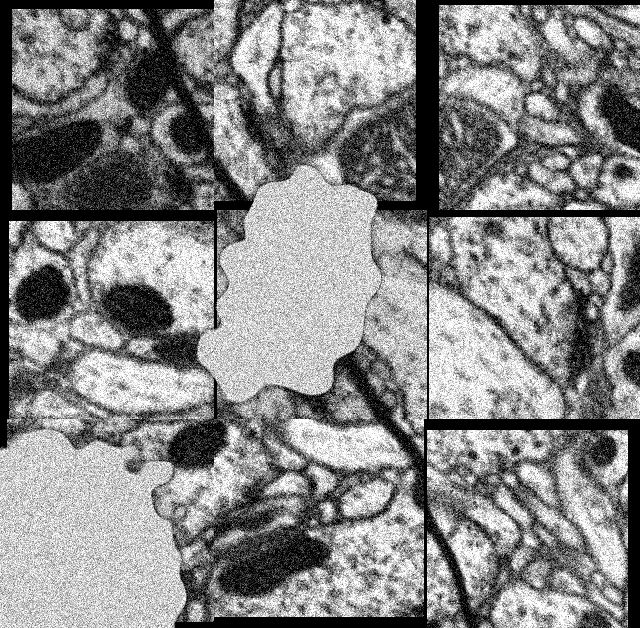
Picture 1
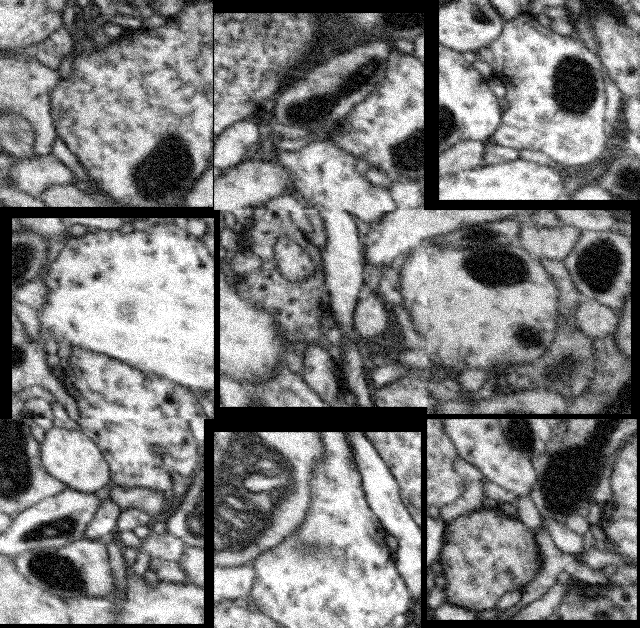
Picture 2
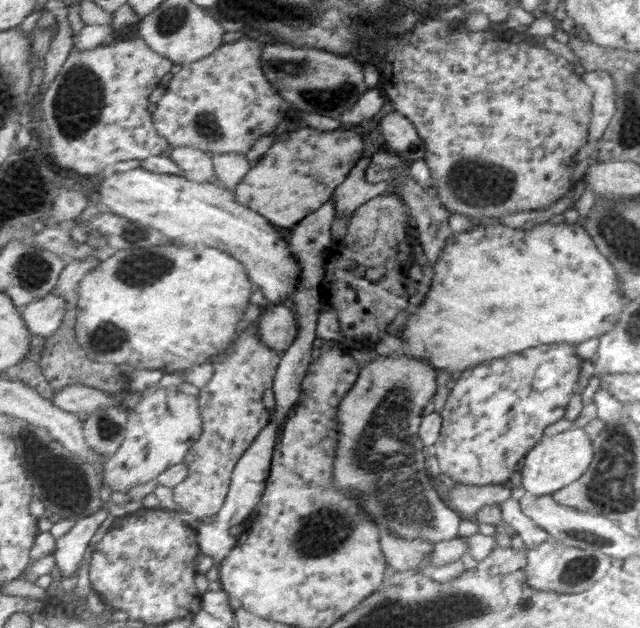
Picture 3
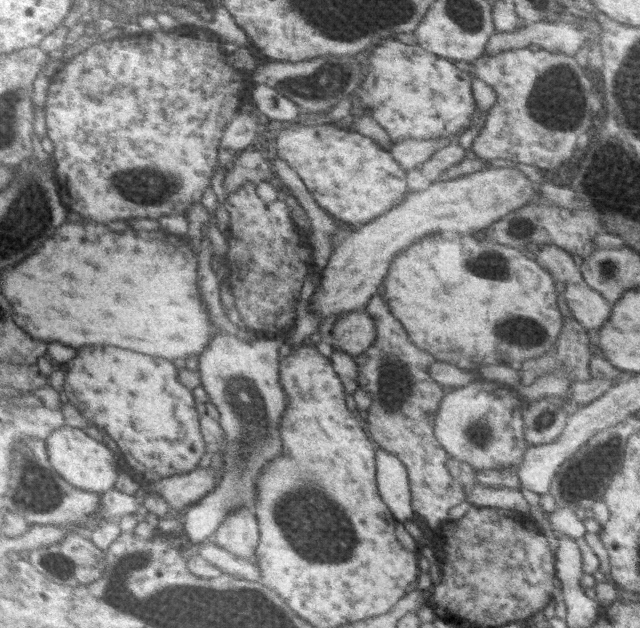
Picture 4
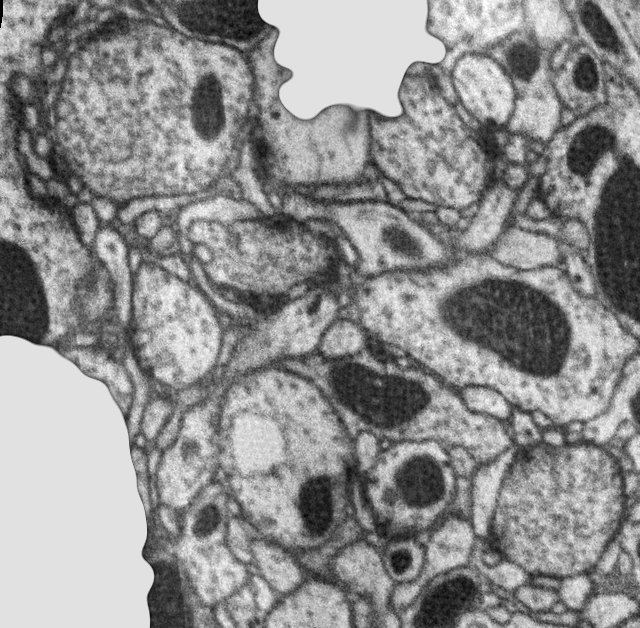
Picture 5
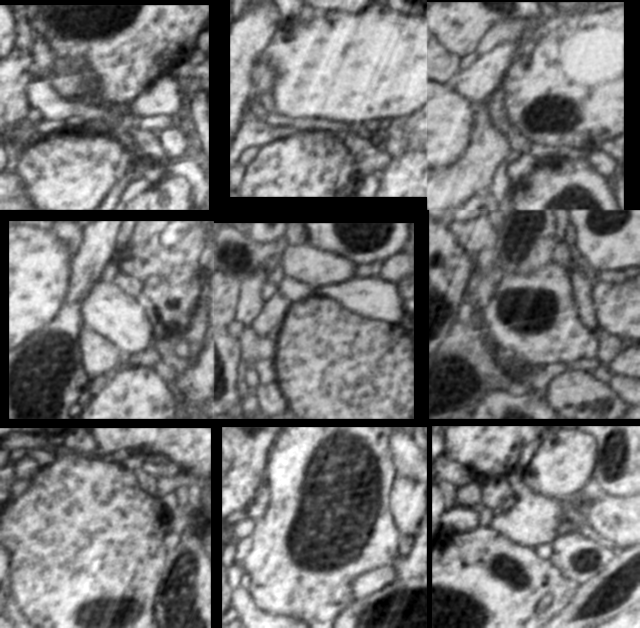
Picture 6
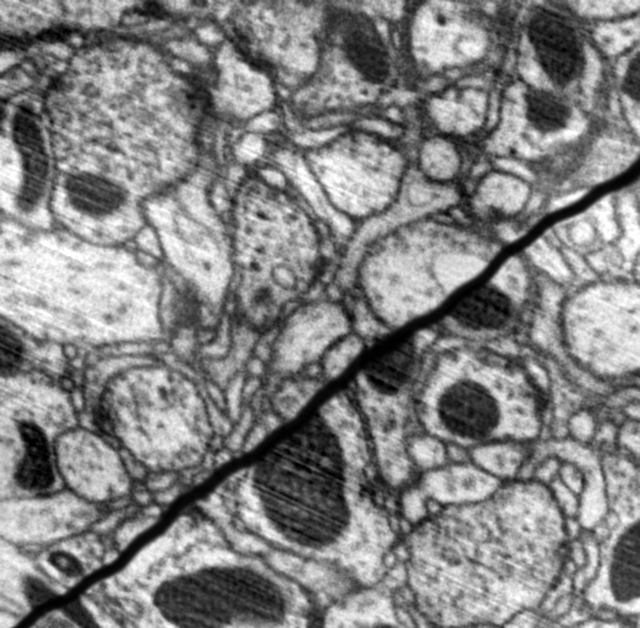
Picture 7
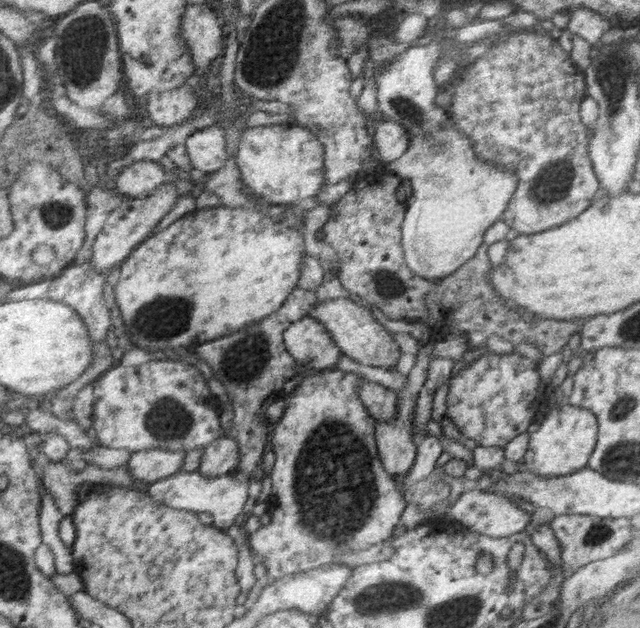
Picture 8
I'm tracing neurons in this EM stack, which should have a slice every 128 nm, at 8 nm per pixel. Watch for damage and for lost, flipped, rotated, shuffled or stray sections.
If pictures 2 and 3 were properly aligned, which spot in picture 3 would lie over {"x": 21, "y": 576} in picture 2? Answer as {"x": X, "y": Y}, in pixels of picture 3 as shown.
{"x": 609, "y": 580}

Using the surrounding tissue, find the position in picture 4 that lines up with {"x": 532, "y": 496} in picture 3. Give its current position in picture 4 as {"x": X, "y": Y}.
{"x": 107, "y": 496}

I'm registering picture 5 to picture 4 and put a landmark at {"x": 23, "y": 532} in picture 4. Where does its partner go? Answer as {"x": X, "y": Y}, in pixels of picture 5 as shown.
{"x": 563, "y": 38}

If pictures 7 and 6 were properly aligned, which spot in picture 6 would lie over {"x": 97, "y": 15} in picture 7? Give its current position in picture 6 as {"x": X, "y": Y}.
{"x": 116, "y": 437}

